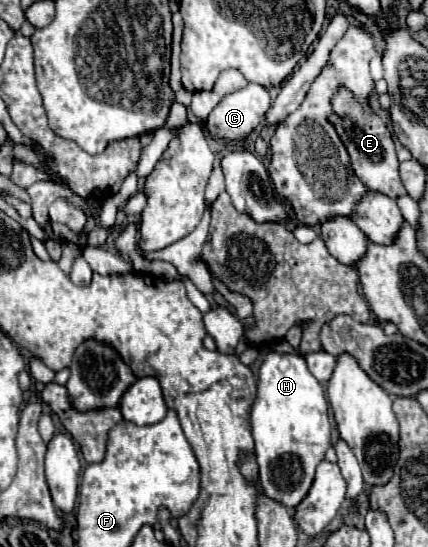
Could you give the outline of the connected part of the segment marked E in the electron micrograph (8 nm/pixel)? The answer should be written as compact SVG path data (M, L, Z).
M347 88L337 90L337 94L331 98L331 108L333 112L329 116L329 122L335 126L335 132L345 144L357 178L369 190L387 194L389 198L397 198L399 194L405 194L405 188L399 178L399 160L395 154L395 144L385 122L371 110L369 104L357 102L357 98Z

